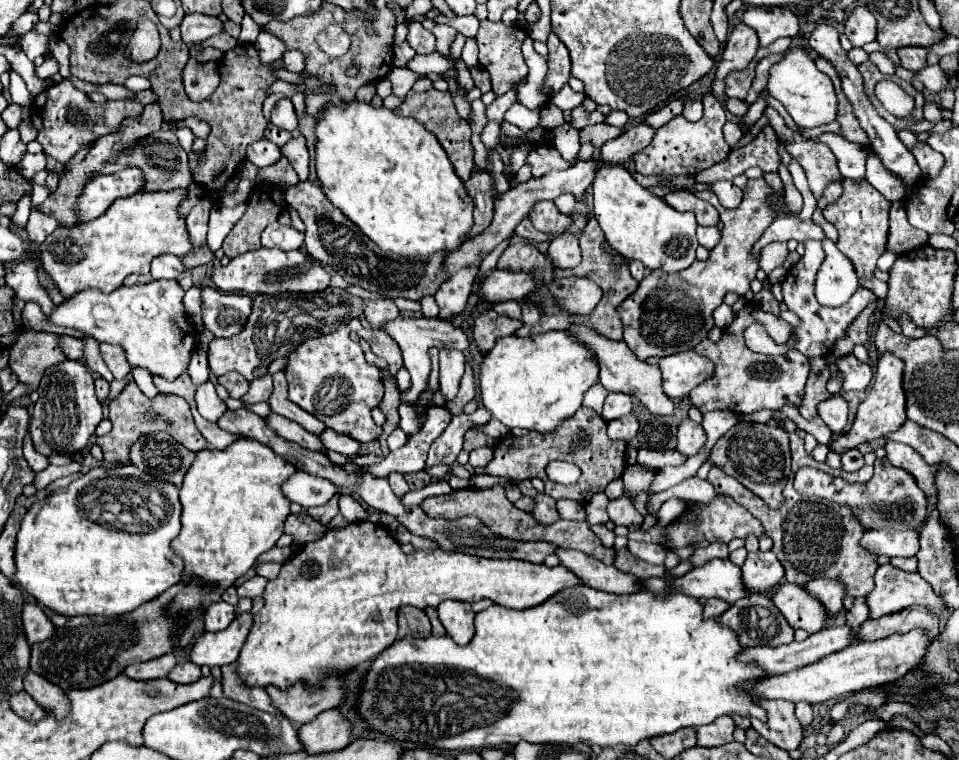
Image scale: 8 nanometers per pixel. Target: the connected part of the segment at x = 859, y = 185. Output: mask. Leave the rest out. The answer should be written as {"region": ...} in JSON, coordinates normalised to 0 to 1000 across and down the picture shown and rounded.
{"region":[[[878,237],[878,258],[859,274],[859,287],[874,300],[874,329],[882,334],[891,353],[895,355],[895,366],[911,366],[913,342],[924,329],[926,313],[926,276],[928,266],[903,237]]]}

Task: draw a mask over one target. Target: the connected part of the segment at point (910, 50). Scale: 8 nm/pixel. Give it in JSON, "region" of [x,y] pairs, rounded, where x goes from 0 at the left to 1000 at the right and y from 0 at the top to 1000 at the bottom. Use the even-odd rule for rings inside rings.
{"region":[[[947,61],[947,63],[938,63],[934,68],[936,68],[936,76],[938,76],[938,84],[947,92],[959,92],[966,84],[966,74],[968,74],[966,63]]]}

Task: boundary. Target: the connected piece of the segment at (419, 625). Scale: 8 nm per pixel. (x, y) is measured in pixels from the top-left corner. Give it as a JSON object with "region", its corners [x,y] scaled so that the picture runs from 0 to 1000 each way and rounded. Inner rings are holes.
{"region":[[[421,797],[417,800],[415,808],[415,839],[436,834],[436,837],[446,837],[448,834],[448,816],[442,803],[432,800],[432,797]]]}

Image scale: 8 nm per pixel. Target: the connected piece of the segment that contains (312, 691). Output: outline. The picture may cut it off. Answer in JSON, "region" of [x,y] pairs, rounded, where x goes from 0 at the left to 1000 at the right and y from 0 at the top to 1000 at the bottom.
{"region":[[[357,892],[338,897],[338,905],[307,900],[302,908],[294,911],[286,903],[279,903],[277,911],[284,918],[284,926],[307,953],[319,953],[327,947],[334,937],[350,932],[357,924]]]}

